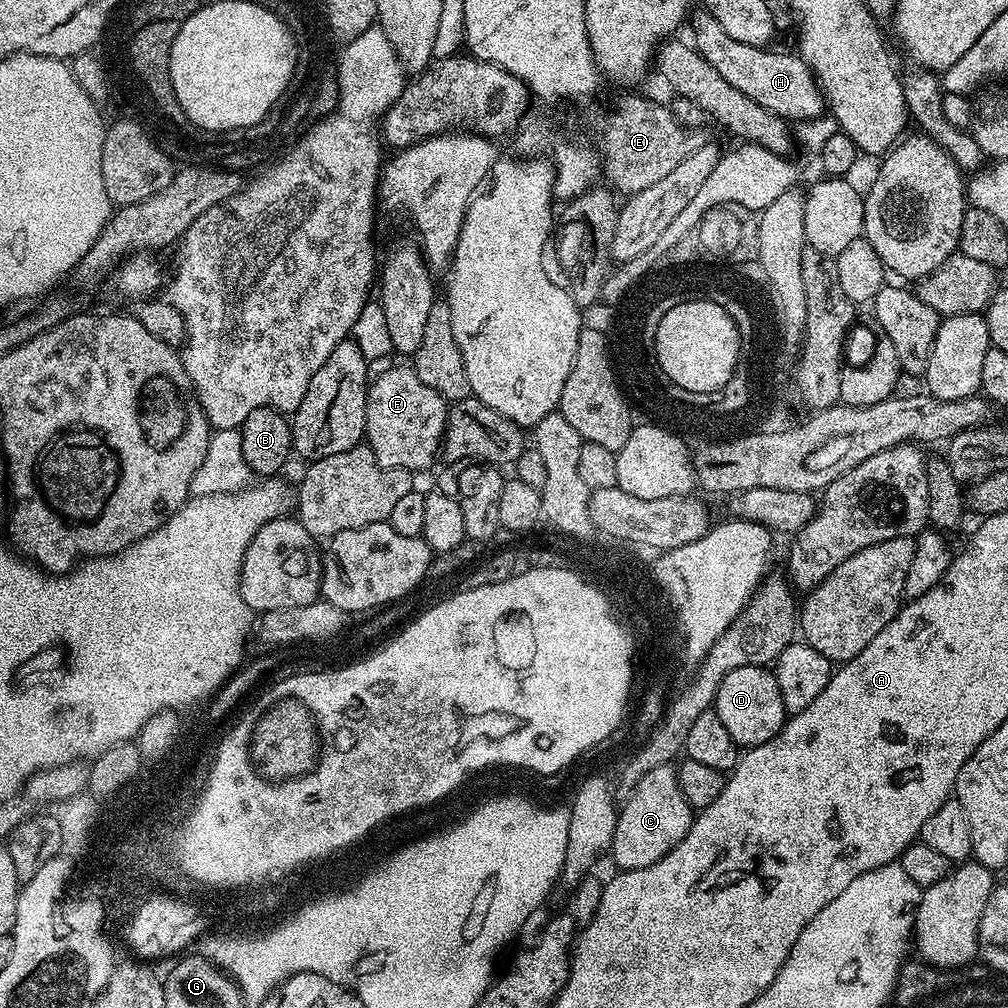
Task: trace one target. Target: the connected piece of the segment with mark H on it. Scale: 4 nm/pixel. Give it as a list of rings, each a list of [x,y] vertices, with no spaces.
[[[697,11],[696,21],[692,28],[696,31],[694,47],[696,51],[734,86],[734,90],[742,90],[746,98],[754,98],[758,106],[770,110],[776,116],[783,116],[789,122],[801,120],[817,120],[825,115],[824,91],[816,81],[812,68],[799,54],[792,56],[788,52],[772,52],[768,48],[755,48],[746,46],[742,42],[734,42],[722,26],[718,26],[718,18],[714,18],[708,12]]]

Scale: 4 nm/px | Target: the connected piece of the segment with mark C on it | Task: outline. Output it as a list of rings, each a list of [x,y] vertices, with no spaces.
[[[672,764],[654,766],[648,774],[642,774],[642,782],[638,782],[638,786],[634,786],[632,793],[623,801],[616,817],[610,853],[610,860],[617,864],[617,869],[638,870],[642,866],[650,866],[670,854],[670,850],[686,838],[694,810],[686,802],[676,774],[677,769]]]

